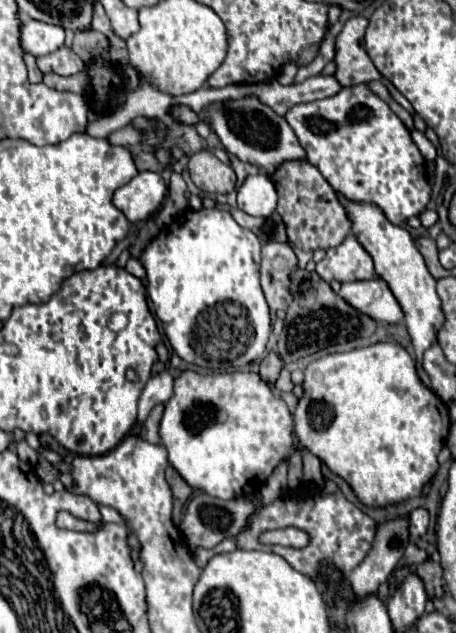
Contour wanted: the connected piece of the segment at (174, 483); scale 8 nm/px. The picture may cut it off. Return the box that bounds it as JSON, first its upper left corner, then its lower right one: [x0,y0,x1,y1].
[167,466,193,518]

